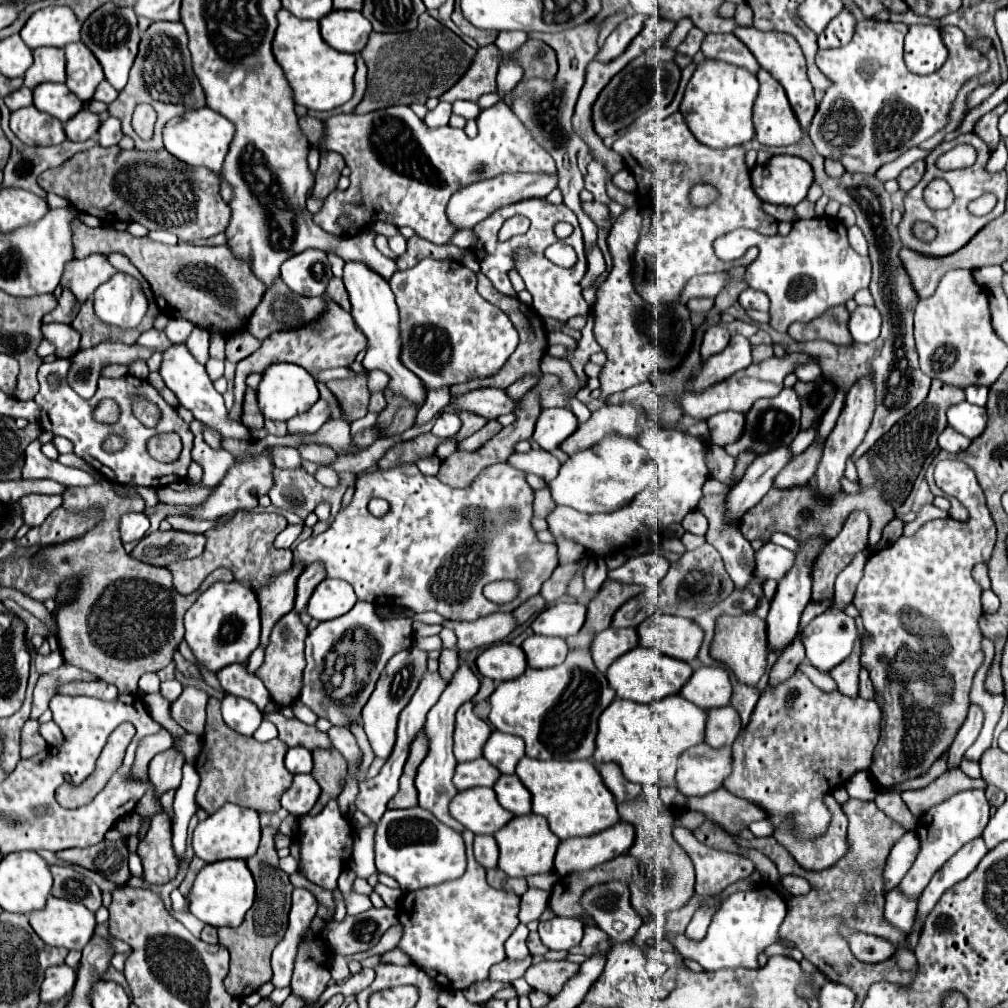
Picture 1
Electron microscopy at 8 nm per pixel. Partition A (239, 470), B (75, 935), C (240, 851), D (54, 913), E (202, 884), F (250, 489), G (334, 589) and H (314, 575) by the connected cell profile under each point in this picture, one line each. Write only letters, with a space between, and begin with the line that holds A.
A F
B D
C
E
G
H

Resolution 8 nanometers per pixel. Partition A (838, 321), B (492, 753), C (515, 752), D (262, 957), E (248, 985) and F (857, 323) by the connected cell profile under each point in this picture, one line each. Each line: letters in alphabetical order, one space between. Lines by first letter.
A
B C
D E
F

